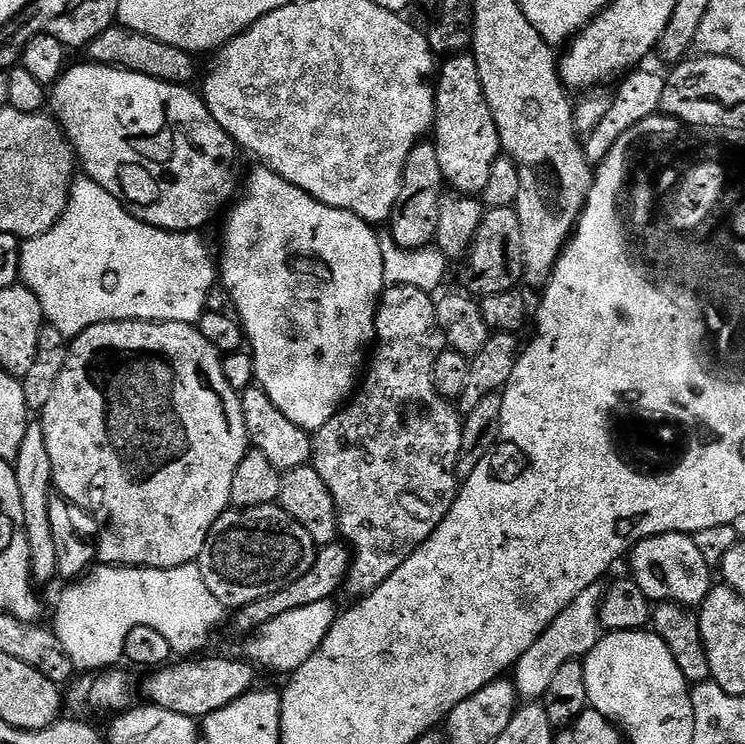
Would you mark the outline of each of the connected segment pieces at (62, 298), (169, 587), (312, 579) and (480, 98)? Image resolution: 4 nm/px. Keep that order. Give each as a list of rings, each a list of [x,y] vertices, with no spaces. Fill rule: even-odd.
[[[87,178],[73,179],[72,189],[68,191],[66,210],[62,210],[62,218],[48,232],[41,236],[33,236],[31,240],[23,241],[20,253],[20,280],[34,294],[38,294],[38,302],[42,302],[44,319],[53,324],[65,338],[80,336],[87,328],[95,324],[104,324],[107,320],[165,320],[166,322],[182,322],[183,324],[199,325],[202,314],[206,311],[206,298],[212,288],[218,284],[218,264],[208,253],[208,244],[203,240],[200,232],[167,232],[161,228],[150,226],[128,213],[122,202],[114,198],[114,194],[106,194],[98,182]]]
[[[197,563],[172,568],[125,568],[117,565],[97,565],[79,580],[69,583],[60,596],[54,612],[52,631],[64,650],[65,659],[84,674],[107,671],[121,663],[126,637],[135,626],[150,626],[166,638],[173,653],[192,656],[204,647],[221,624],[226,609],[206,587]]]
[[[333,542],[323,545],[317,551],[314,566],[310,566],[310,570],[306,570],[306,574],[302,574],[302,578],[294,578],[294,582],[290,582],[290,586],[282,586],[282,590],[276,591],[275,594],[266,594],[266,598],[258,598],[258,602],[250,602],[245,608],[239,609],[235,613],[237,630],[244,632],[243,634],[251,634],[266,623],[273,621],[280,614],[333,599],[336,596],[336,590],[345,585],[351,565],[352,554],[347,544]]]
[[[471,54],[447,57],[439,65],[434,87],[436,89],[434,143],[438,150],[438,166],[442,166],[445,185],[453,193],[469,198],[479,197],[486,190],[490,170],[502,155],[502,149],[498,126],[490,114],[490,106],[486,102],[486,94],[478,78],[476,59]]]

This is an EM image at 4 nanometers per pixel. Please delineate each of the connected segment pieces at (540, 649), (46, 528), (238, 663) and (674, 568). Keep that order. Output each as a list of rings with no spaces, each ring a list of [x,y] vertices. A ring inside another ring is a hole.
[[[603,583],[582,590],[582,594],[578,594],[578,598],[574,598],[574,602],[570,602],[570,606],[566,606],[566,610],[562,610],[562,614],[558,614],[554,622],[550,622],[550,626],[541,634],[538,642],[534,642],[534,646],[530,646],[526,654],[522,654],[518,665],[520,673],[514,676],[514,683],[521,697],[543,697],[544,688],[550,686],[550,678],[554,678],[554,670],[558,670],[560,664],[568,660],[580,660],[587,656],[590,650],[594,650],[602,635],[600,603],[604,597],[604,590]]]
[[[40,422],[29,423],[26,438],[22,438],[22,446],[18,446],[18,458],[14,461],[18,478],[18,494],[22,494],[22,514],[26,526],[26,542],[30,546],[30,566],[33,581],[57,579],[54,537],[50,531],[50,498],[54,495],[52,483],[52,467],[50,466],[50,450],[46,450],[46,434]]]
[[[208,656],[205,660],[200,658],[184,658],[177,662],[169,663],[163,668],[157,668],[149,671],[144,680],[144,696],[149,705],[153,708],[170,710],[174,714],[189,716],[191,720],[199,721],[201,718],[214,714],[214,710],[222,710],[222,706],[230,706],[234,698],[242,698],[242,694],[252,691],[257,687],[256,680],[257,669],[253,667],[247,659],[227,660],[224,656]]]
[[[667,532],[639,540],[630,553],[631,579],[642,586],[649,602],[680,604],[683,608],[699,609],[706,594],[714,587],[714,579],[708,573],[708,560],[687,532]]]

